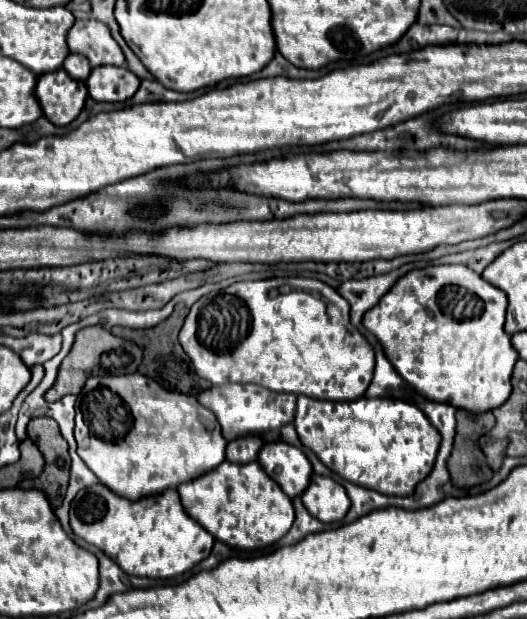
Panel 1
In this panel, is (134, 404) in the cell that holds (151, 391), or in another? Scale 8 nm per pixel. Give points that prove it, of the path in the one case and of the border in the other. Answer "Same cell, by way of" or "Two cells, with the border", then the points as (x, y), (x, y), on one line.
Same cell, by way of (141, 399)

